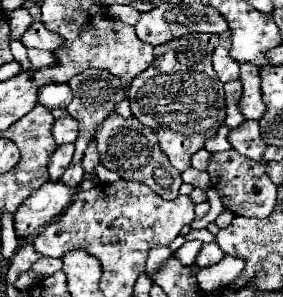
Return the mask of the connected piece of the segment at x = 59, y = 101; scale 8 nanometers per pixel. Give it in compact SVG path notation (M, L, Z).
M47 84L47 86L39 88L39 104L47 106L49 110L67 108L71 98L73 98L73 94L71 94L69 84Z

